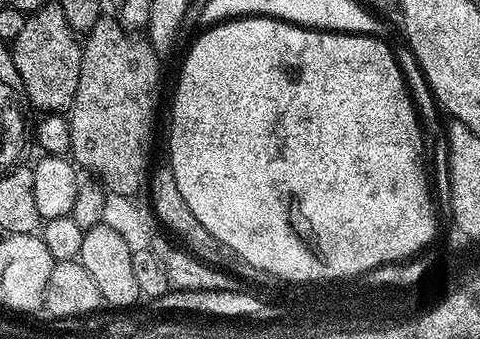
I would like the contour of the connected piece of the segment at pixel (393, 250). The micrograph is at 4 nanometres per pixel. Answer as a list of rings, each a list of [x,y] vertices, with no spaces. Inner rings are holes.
[[[239,17],[236,21],[211,25],[196,34],[198,37],[193,41],[193,53],[187,54],[185,62],[181,65],[181,89],[177,89],[173,93],[173,122],[169,125],[167,164],[175,175],[175,183],[179,183],[179,191],[183,195],[183,200],[187,202],[188,214],[194,217],[200,228],[205,229],[207,233],[221,241],[229,253],[243,255],[243,259],[247,259],[249,266],[255,269],[257,267],[262,275],[285,273],[285,277],[341,277],[341,273],[351,273],[353,276],[359,277],[382,265],[393,265],[412,258],[412,253],[417,253],[424,245],[432,243],[433,236],[437,233],[436,211],[438,212],[438,210],[435,208],[433,194],[429,191],[427,162],[423,156],[423,130],[417,120],[417,108],[413,106],[413,101],[409,97],[409,89],[405,86],[405,80],[399,71],[399,63],[393,55],[394,46],[388,45],[381,37],[364,37],[354,33],[327,33],[320,29],[304,29],[302,25],[292,26],[289,32],[293,33],[269,33],[272,31],[273,25],[275,26],[275,21],[272,17]]]

